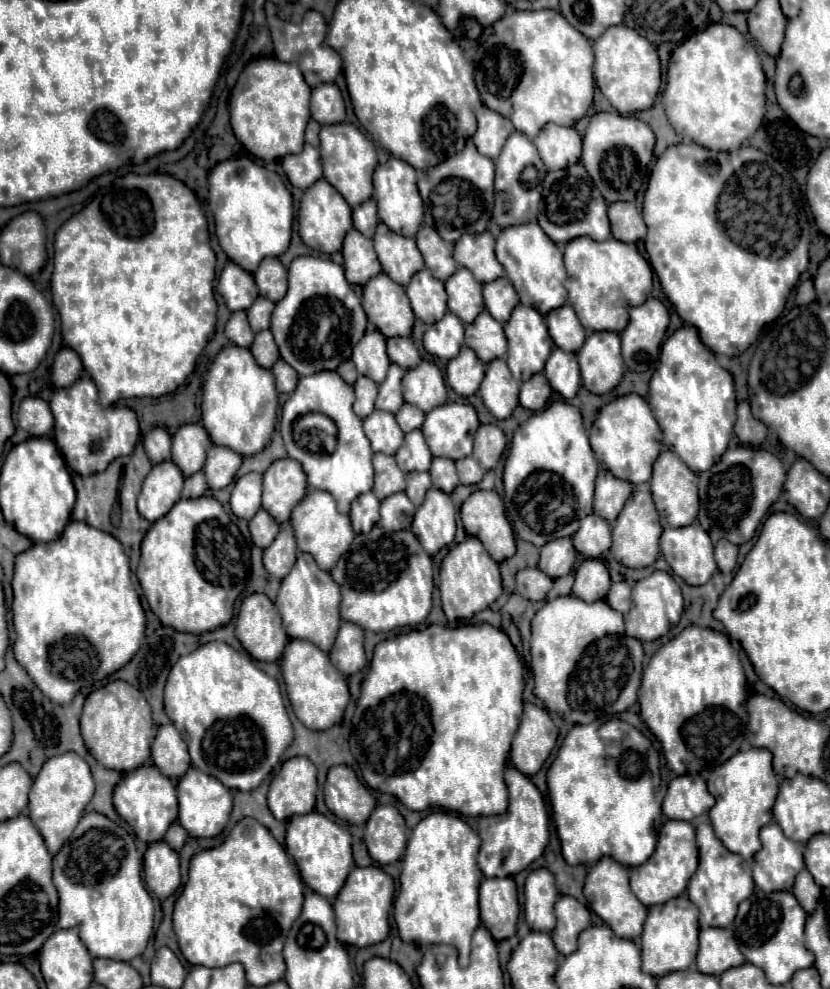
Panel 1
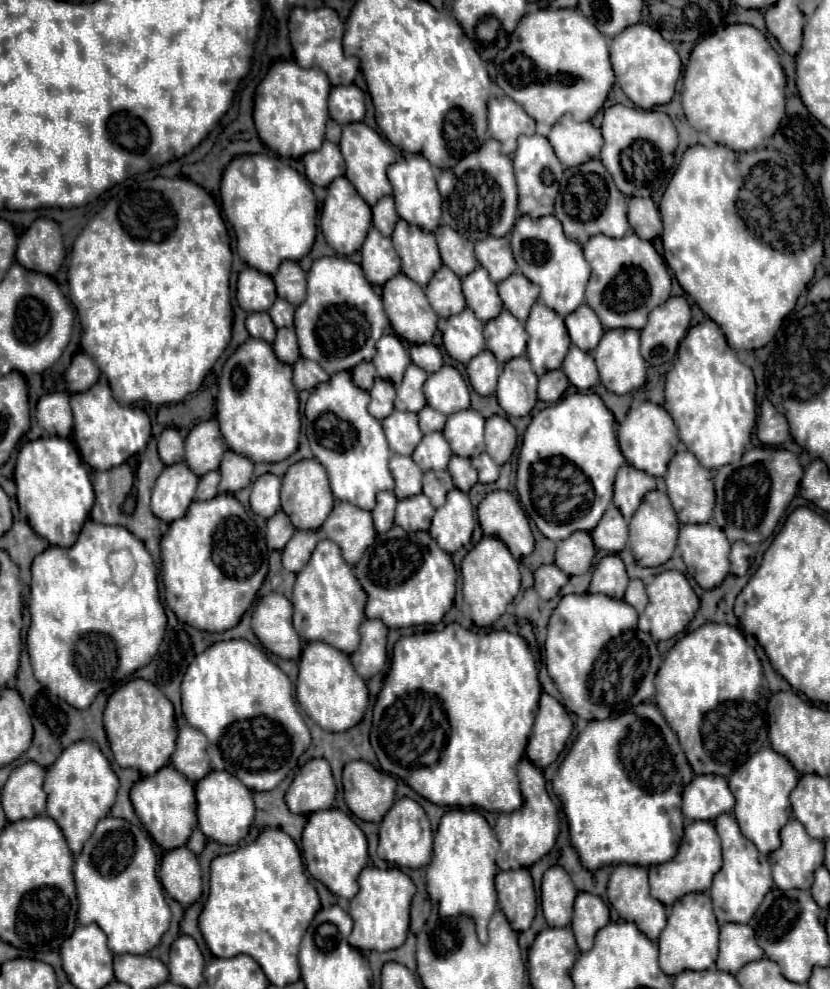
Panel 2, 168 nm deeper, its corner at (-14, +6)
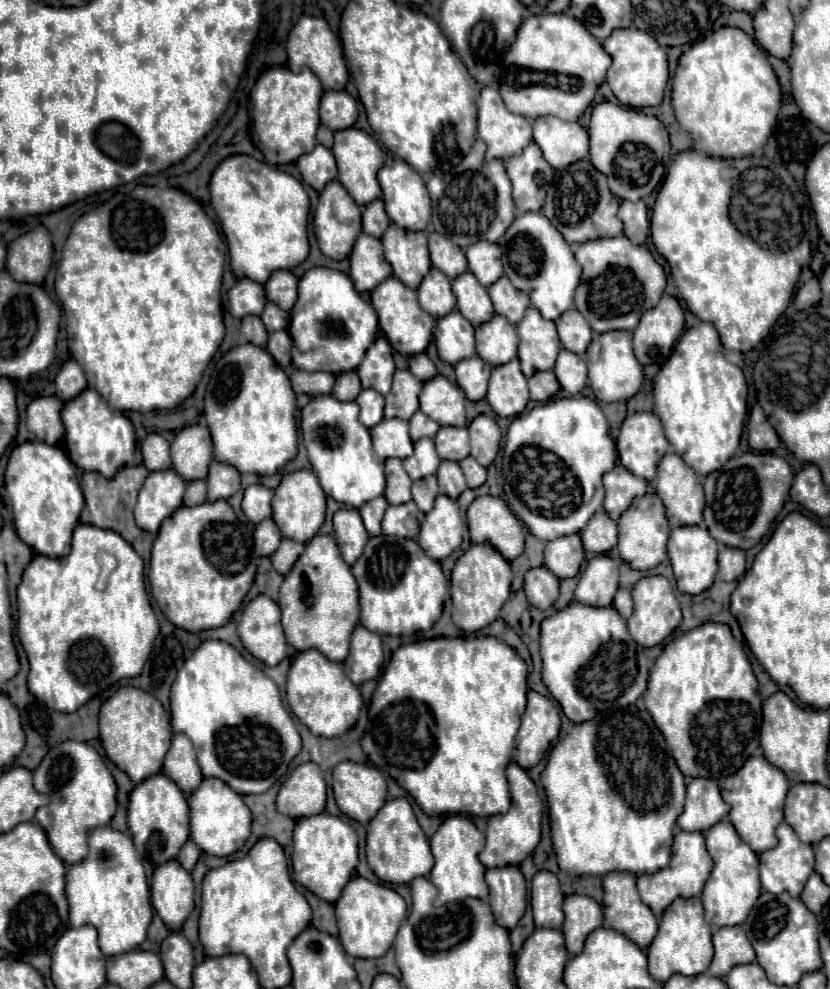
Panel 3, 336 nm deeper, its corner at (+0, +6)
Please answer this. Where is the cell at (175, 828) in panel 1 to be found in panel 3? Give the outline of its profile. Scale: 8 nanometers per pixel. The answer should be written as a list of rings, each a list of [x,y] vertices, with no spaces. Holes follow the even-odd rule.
[[[188,840],[188,842],[180,848],[176,860],[180,860],[180,864],[184,864],[184,868],[188,868],[188,872],[190,872],[190,870],[194,868],[198,856],[200,856],[200,850],[196,848],[196,844],[194,844],[192,840]]]

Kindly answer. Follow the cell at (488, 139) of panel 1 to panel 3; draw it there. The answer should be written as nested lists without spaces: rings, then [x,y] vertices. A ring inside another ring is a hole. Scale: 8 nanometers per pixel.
[[[482,88],[478,100],[476,100],[476,106],[478,106],[478,138],[482,138],[488,146],[488,152],[486,156],[488,158],[500,158],[500,160],[508,160],[510,156],[516,156],[524,150],[524,146],[528,146],[528,142],[532,142],[532,124],[530,120],[526,120],[524,116],[518,116],[518,114],[512,114],[498,90],[494,88]]]

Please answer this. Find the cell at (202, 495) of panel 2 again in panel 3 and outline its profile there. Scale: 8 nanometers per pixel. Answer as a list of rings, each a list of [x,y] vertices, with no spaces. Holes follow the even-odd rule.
[[[194,480],[186,486],[184,494],[184,506],[196,506],[206,500],[206,480]]]

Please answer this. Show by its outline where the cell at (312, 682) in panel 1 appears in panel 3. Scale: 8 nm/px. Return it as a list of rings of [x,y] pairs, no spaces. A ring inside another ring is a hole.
[[[314,648],[308,652],[298,652],[292,660],[288,682],[286,682],[286,700],[292,714],[310,728],[312,734],[334,738],[342,736],[358,720],[362,708],[362,696],[356,684],[348,680],[340,662],[328,660],[322,652]]]

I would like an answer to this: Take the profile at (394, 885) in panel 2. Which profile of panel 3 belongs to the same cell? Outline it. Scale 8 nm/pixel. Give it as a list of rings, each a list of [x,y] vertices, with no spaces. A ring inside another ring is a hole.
[[[352,876],[340,900],[336,902],[339,940],[342,948],[354,958],[380,958],[392,946],[400,922],[406,916],[404,898],[386,884],[370,882],[362,876]]]

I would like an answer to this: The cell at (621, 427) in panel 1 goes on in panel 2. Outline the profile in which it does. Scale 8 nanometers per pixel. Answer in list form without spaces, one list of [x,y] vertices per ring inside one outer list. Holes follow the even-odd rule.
[[[648,400],[628,412],[626,420],[618,426],[618,442],[626,460],[634,464],[634,468],[650,472],[650,476],[664,476],[666,466],[680,444],[672,416],[662,406]]]

